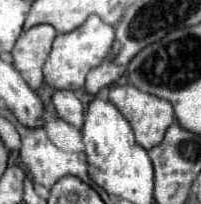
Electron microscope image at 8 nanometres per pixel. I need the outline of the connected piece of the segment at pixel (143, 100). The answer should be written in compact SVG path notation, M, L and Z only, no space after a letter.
M133 84L111 86L109 102L113 102L127 118L135 132L135 140L145 150L161 144L169 124L175 120L173 106L167 100L141 92Z

